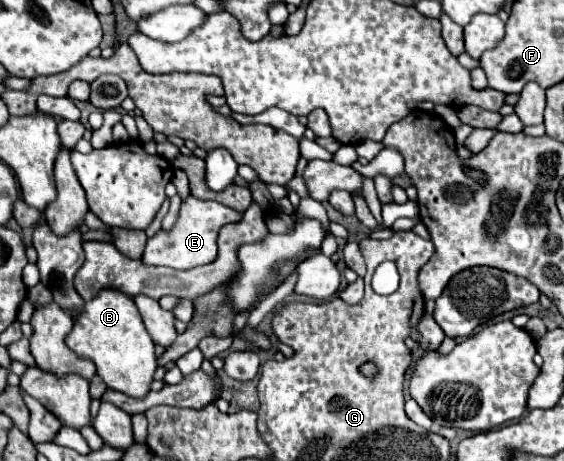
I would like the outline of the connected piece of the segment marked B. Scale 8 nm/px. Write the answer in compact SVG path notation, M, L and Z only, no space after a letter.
M103 291L97 299L93 299L93 303L85 303L85 315L77 319L67 337L67 345L79 357L91 359L97 365L97 375L107 387L133 399L145 399L151 391L153 375L157 371L155 343L143 327L143 319L133 299L121 295L121 291Z

